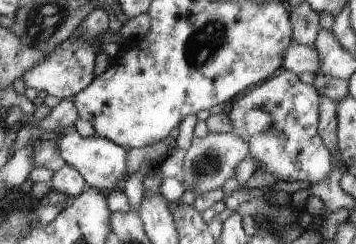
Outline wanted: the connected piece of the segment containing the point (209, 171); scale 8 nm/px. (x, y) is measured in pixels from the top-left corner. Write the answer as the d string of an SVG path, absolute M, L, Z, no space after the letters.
M210 132L202 138L193 137L190 148L187 149L184 159L180 180L186 188L196 190L199 195L219 187L224 181L234 177L234 170L240 161L248 155L250 144L240 136L230 132L227 134L217 134Z

